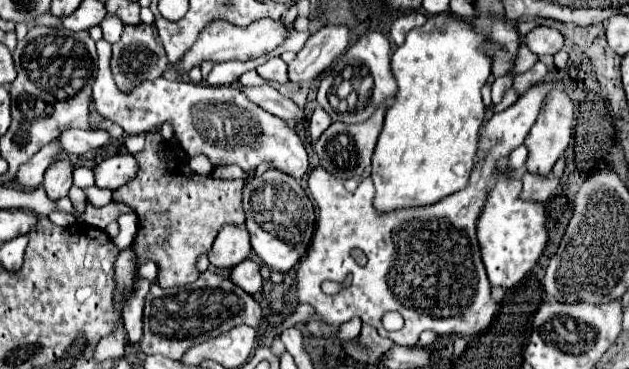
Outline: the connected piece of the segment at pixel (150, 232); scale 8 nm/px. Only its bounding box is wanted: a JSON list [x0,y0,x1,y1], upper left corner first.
[112,131,245,288]

